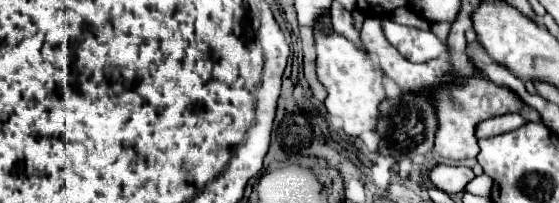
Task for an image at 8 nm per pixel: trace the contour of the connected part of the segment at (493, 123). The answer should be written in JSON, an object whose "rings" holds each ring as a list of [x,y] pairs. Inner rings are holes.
{"rings":[[[518,113],[492,117],[492,119],[486,119],[486,121],[478,123],[478,129],[476,129],[476,139],[482,139],[482,137],[494,137],[494,135],[500,135],[500,133],[512,131],[512,129],[516,129],[516,127],[524,125],[524,123],[526,123],[526,121],[524,121]]]}

